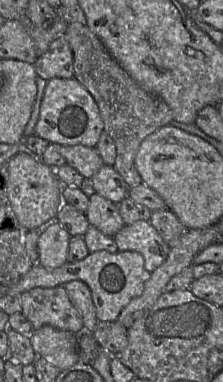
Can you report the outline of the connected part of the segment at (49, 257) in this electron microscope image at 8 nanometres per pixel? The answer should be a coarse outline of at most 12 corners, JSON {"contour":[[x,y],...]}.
{"contour":[[57,221],[38,239],[37,264],[67,262],[71,235]]}

